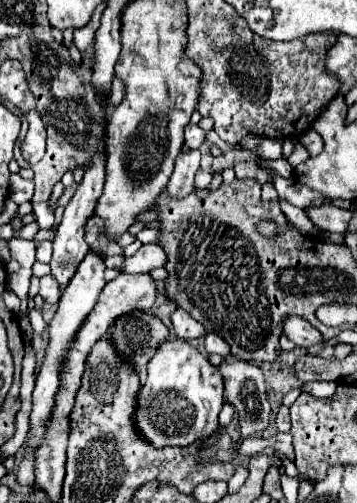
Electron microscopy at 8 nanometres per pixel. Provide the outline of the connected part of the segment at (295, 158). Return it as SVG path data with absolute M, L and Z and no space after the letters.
M299 142L295 148L293 153L287 158L289 163L295 168L300 163L303 163L310 157L310 154L306 150L306 148Z

